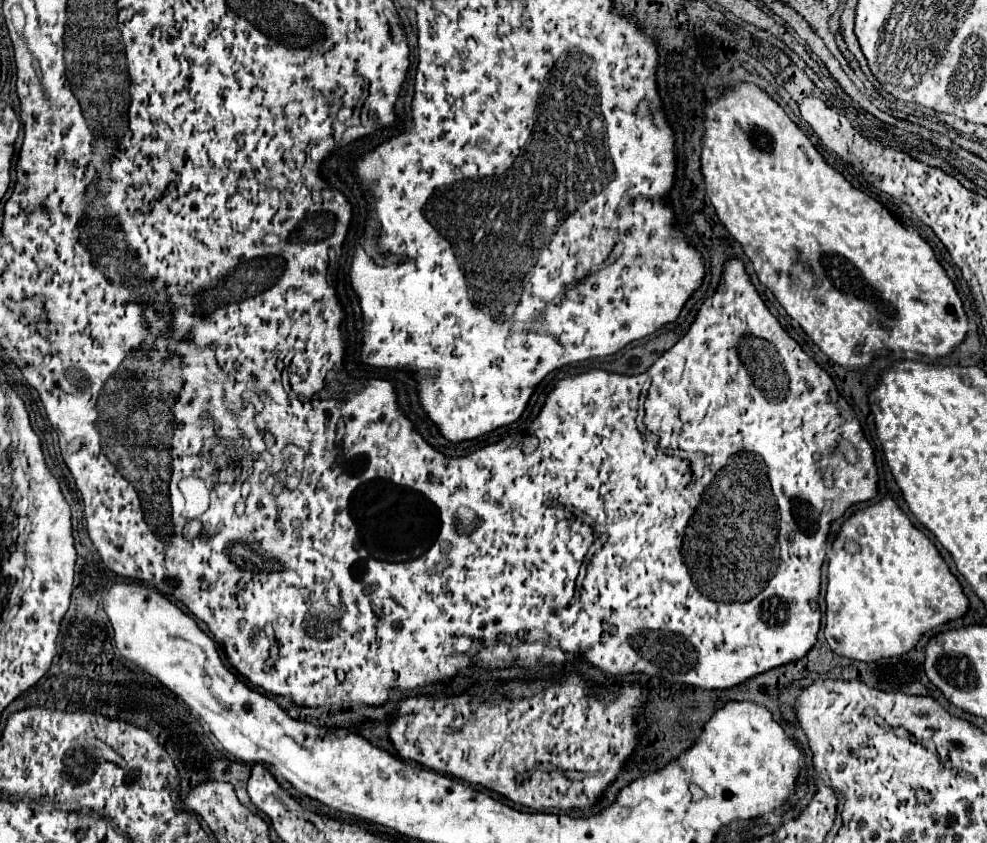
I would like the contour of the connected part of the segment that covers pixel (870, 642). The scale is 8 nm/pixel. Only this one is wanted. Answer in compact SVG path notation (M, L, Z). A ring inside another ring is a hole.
M889 496L873 504L863 504L843 522L833 542L827 572L829 584L825 596L825 640L835 654L847 656L851 660L873 662L909 652L923 632L967 612L967 598L961 590L961 584L951 574L933 542L911 524L907 514Z

